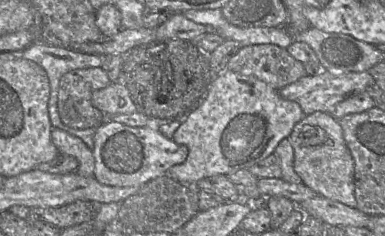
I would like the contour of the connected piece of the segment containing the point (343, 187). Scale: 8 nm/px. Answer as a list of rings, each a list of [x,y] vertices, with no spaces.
[[[330,113],[305,115],[288,137],[294,151],[294,170],[302,183],[317,195],[357,208],[354,186],[354,160],[345,143],[338,120]]]

